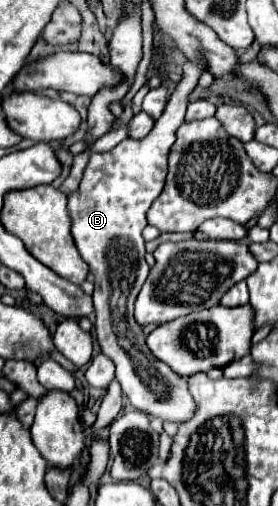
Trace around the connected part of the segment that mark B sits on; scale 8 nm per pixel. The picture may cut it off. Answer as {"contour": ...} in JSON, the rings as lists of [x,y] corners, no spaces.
{"contour":[[[186,62],[184,64],[184,76],[182,82],[176,86],[176,92],[170,96],[168,106],[164,110],[164,114],[156,120],[156,126],[152,128],[152,132],[140,140],[132,140],[126,138],[122,140],[116,148],[102,152],[102,154],[92,154],[88,160],[88,166],[84,168],[84,176],[82,182],[78,186],[78,190],[68,194],[68,212],[72,218],[72,236],[76,242],[76,248],[80,250],[82,258],[88,262],[90,272],[96,276],[94,282],[94,308],[96,308],[96,334],[98,334],[98,342],[102,352],[116,364],[116,380],[122,386],[122,392],[126,394],[126,398],[130,400],[130,404],[152,416],[152,418],[160,418],[162,422],[174,422],[174,424],[182,424],[186,420],[190,420],[196,412],[196,402],[190,396],[188,390],[188,382],[186,378],[174,374],[164,362],[158,362],[148,346],[146,346],[146,336],[142,334],[140,324],[134,318],[134,302],[136,296],[142,288],[142,284],[148,278],[148,264],[144,260],[144,238],[142,238],[142,230],[148,224],[146,222],[146,212],[152,206],[152,202],[160,196],[162,188],[164,188],[164,180],[166,180],[166,162],[168,162],[168,150],[176,140],[176,128],[182,124],[184,114],[186,114],[186,106],[188,106],[188,94],[196,88],[198,84],[198,76],[204,72],[206,68],[198,62]]]}

